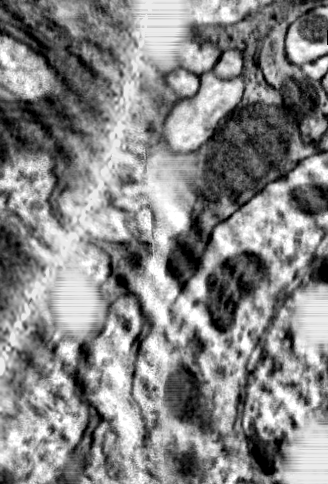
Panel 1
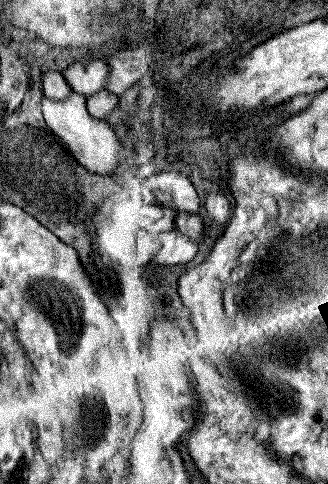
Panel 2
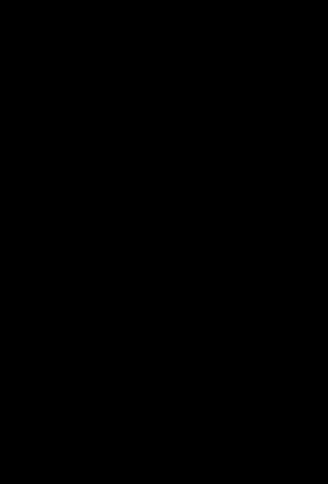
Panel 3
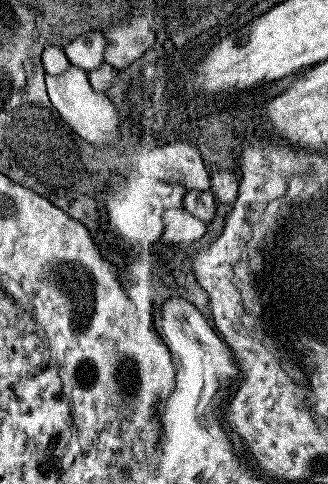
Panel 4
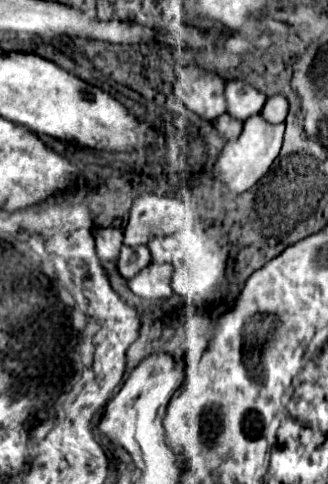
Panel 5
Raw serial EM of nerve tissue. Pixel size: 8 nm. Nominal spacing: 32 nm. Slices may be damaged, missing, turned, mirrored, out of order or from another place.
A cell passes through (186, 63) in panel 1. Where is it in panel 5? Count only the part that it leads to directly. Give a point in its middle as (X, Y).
(244, 100)

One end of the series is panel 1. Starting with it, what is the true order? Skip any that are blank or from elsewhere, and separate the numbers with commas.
1, 2, 4, 5

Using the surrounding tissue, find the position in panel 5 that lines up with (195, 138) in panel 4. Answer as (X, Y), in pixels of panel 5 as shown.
(136, 192)

